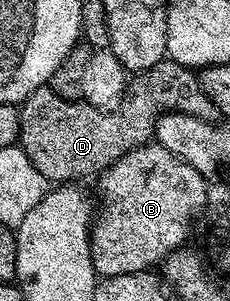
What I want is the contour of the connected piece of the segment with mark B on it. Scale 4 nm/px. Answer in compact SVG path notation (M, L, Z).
M151 142L144 147L137 147L134 151L129 151L124 157L120 157L120 161L116 161L113 165L106 168L97 176L98 182L98 199L102 202L102 208L97 208L96 214L92 219L90 228L90 248L92 249L92 265L94 266L94 274L102 279L111 279L112 277L120 277L128 273L140 273L157 268L157 263L161 264L167 257L177 251L179 247L187 242L186 239L190 235L190 222L193 221L194 215L198 215L202 211L202 206L206 203L206 183L207 180L196 169L192 169L192 165L188 165L180 157L176 157L172 153L168 153L168 149L164 149L158 142Z

